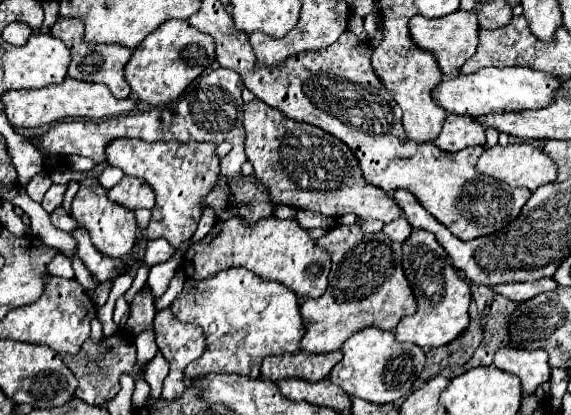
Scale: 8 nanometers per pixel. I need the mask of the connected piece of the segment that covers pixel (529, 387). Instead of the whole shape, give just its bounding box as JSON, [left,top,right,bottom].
[493,348,551,394]

